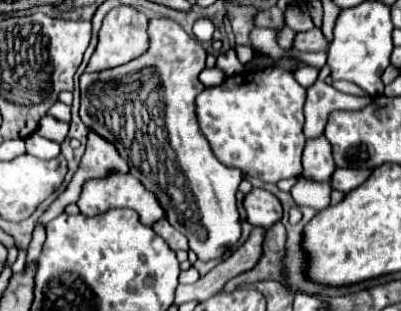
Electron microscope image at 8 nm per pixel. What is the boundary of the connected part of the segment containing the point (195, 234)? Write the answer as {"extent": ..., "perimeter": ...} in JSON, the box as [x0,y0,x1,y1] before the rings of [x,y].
{"extent":[80,19,242,259],"perimeter":[[[150,19],[148,33],[150,47],[140,59],[116,69],[80,75],[80,119],[90,131],[114,143],[120,157],[128,163],[130,175],[134,175],[148,191],[156,195],[162,209],[166,211],[166,219],[172,223],[172,227],[188,237],[190,249],[198,255],[198,259],[220,259],[240,241],[242,227],[234,195],[242,181],[242,171],[220,163],[198,127],[194,99],[204,89],[204,85],[198,81],[198,75],[204,69],[206,51],[172,19]]]}

